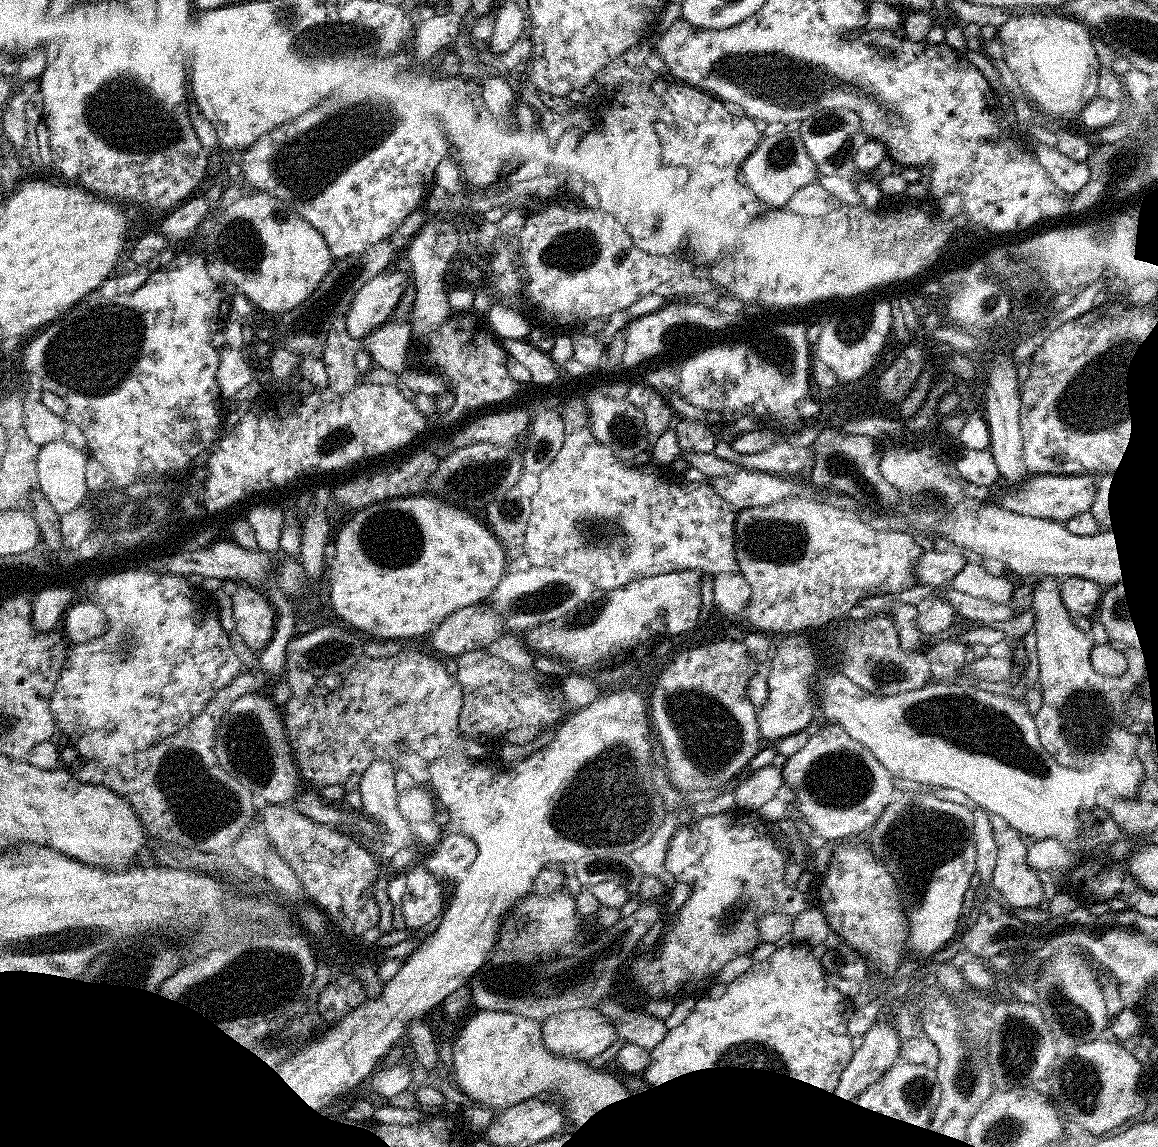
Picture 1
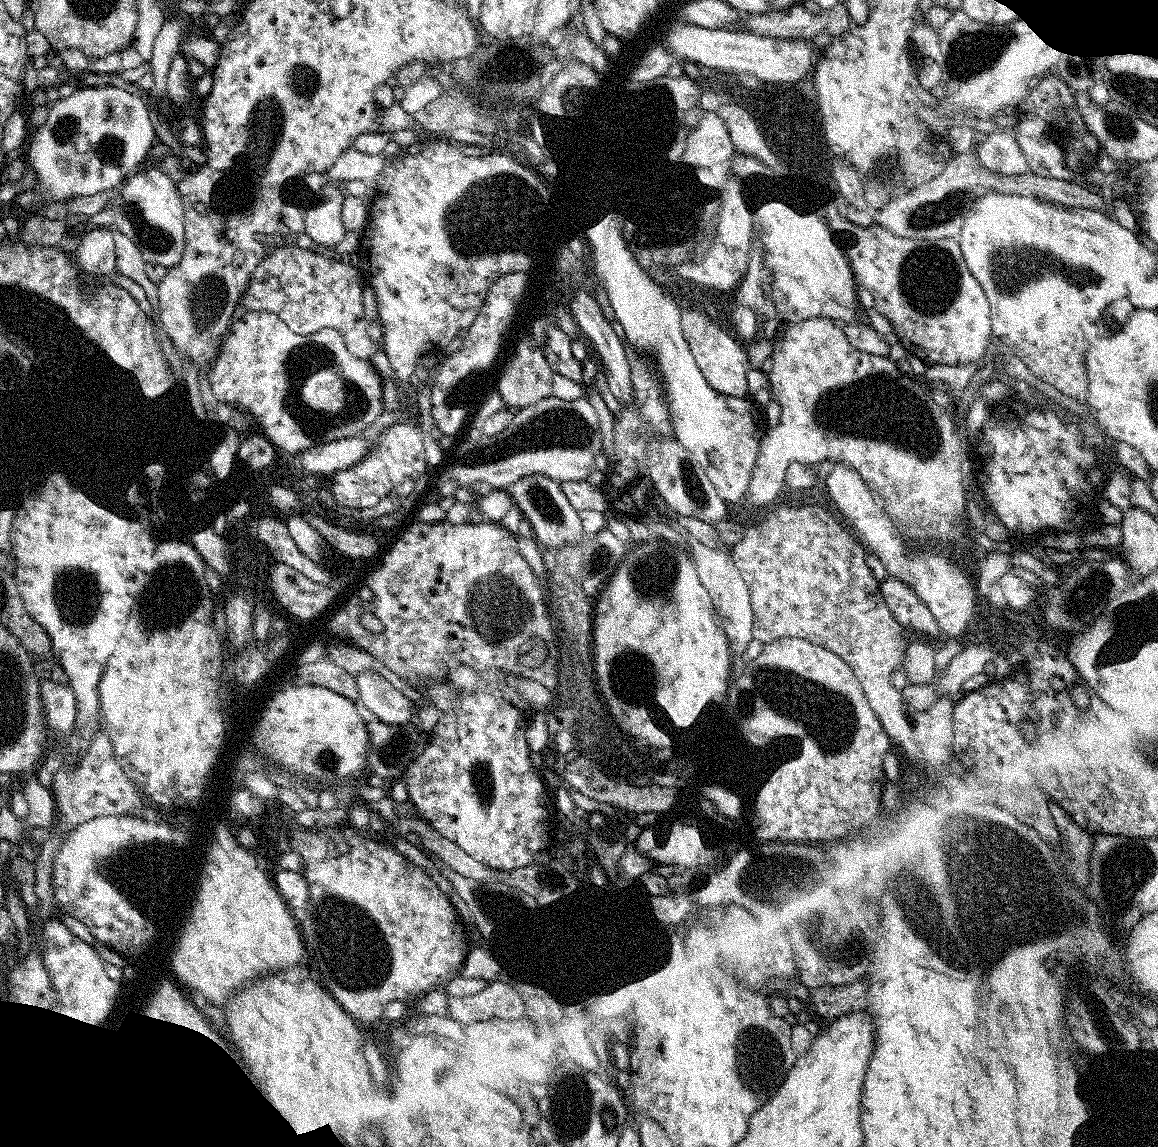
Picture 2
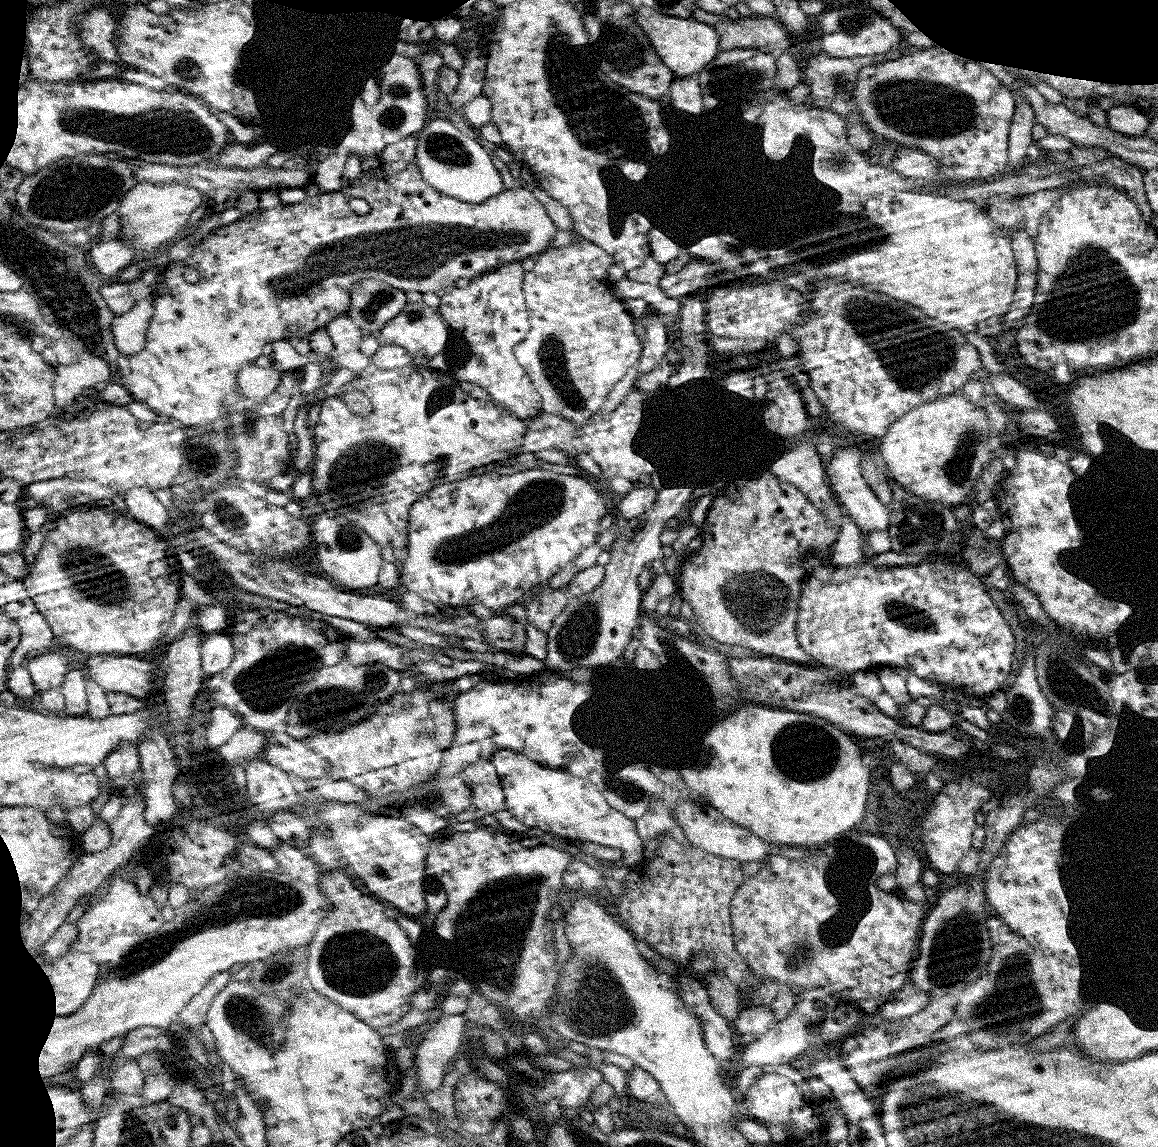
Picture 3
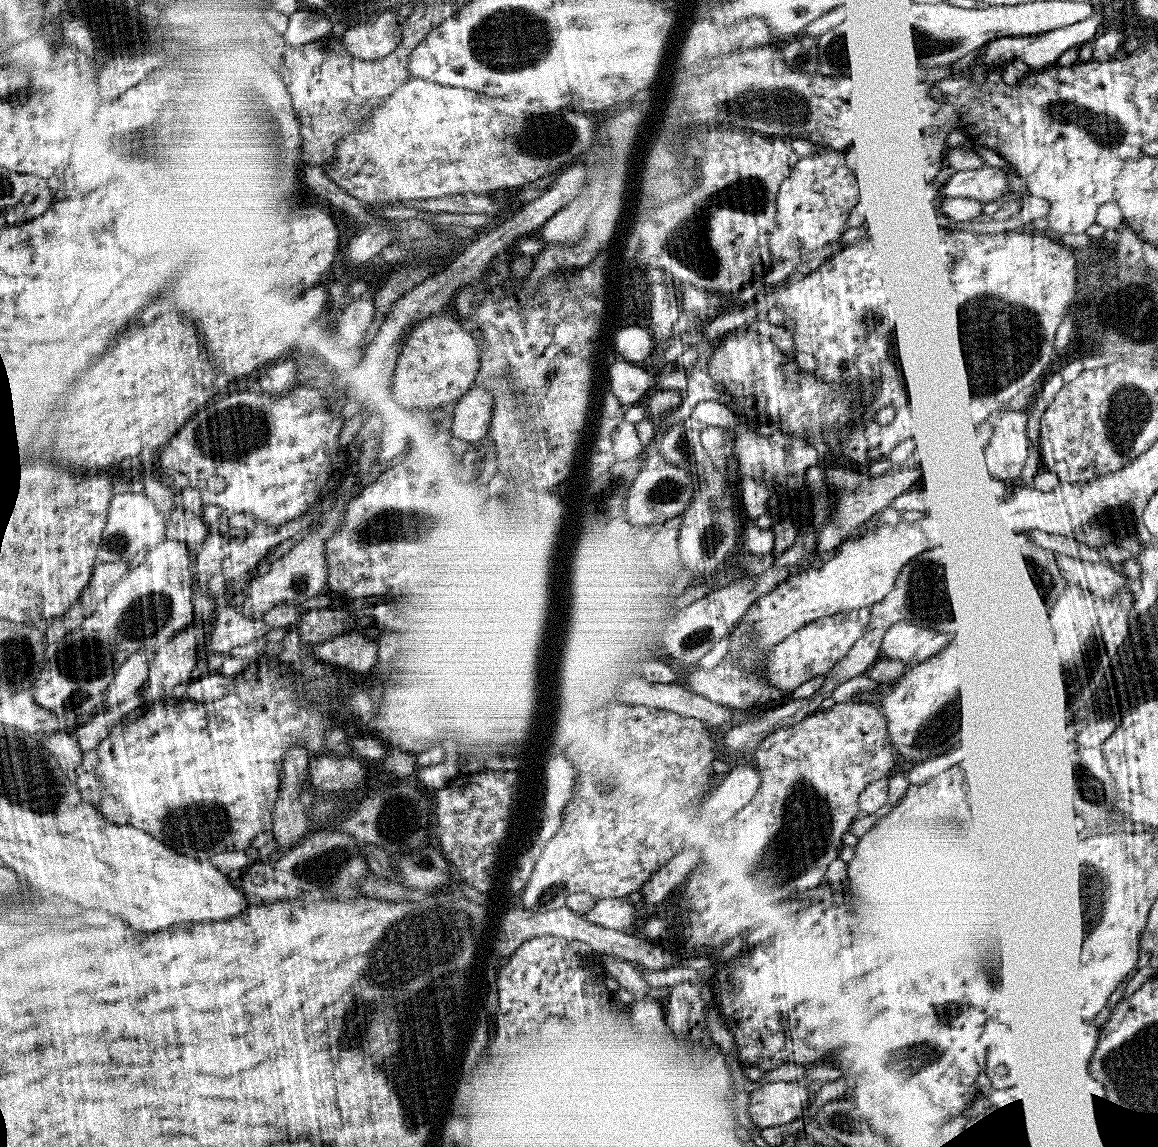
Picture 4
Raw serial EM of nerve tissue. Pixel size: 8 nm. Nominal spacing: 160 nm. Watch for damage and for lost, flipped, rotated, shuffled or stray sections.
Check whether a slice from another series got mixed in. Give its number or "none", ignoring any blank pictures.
none

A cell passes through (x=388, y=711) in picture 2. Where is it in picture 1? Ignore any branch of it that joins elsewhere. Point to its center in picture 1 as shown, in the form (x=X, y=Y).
(x=376, y=302)

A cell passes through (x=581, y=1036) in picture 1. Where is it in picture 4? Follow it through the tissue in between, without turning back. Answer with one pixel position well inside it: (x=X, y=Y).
(x=774, y=1104)

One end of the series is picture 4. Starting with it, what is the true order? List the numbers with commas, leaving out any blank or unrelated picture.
4, 2, 3, 1

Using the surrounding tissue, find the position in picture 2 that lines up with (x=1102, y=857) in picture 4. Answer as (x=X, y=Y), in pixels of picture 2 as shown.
(x=979, y=222)

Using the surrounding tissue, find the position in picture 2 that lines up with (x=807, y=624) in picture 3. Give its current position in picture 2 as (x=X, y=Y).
(x=505, y=651)

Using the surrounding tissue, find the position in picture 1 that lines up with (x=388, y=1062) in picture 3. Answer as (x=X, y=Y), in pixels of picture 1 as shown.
(x=808, y=877)

